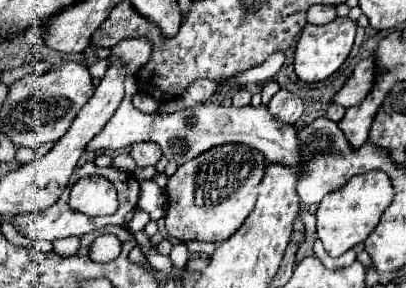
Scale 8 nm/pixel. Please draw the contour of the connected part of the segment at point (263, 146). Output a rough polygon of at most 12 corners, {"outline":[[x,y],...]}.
{"outline":[[123,103],[87,151],[153,141],[183,165],[243,143],[303,171],[297,127],[267,105],[201,103],[145,115]]}

